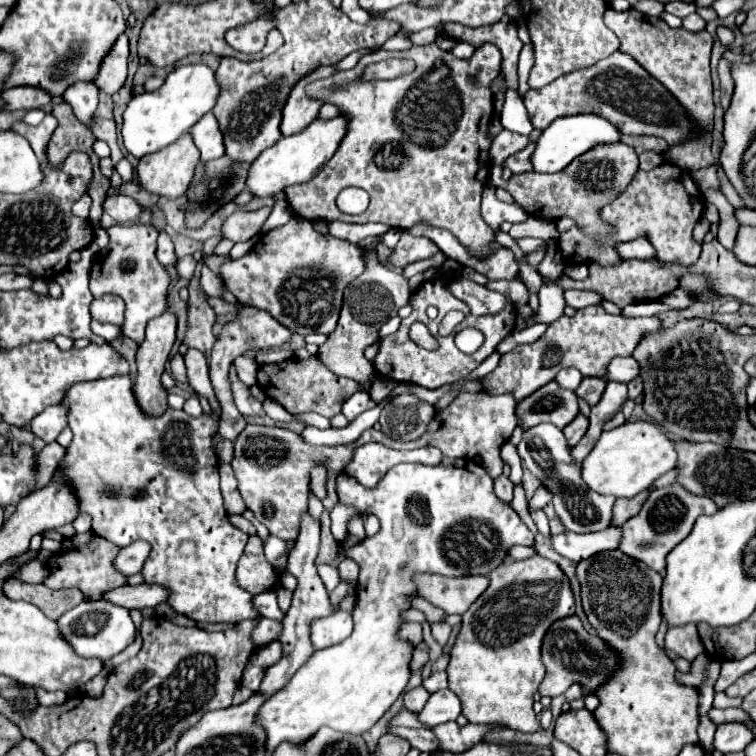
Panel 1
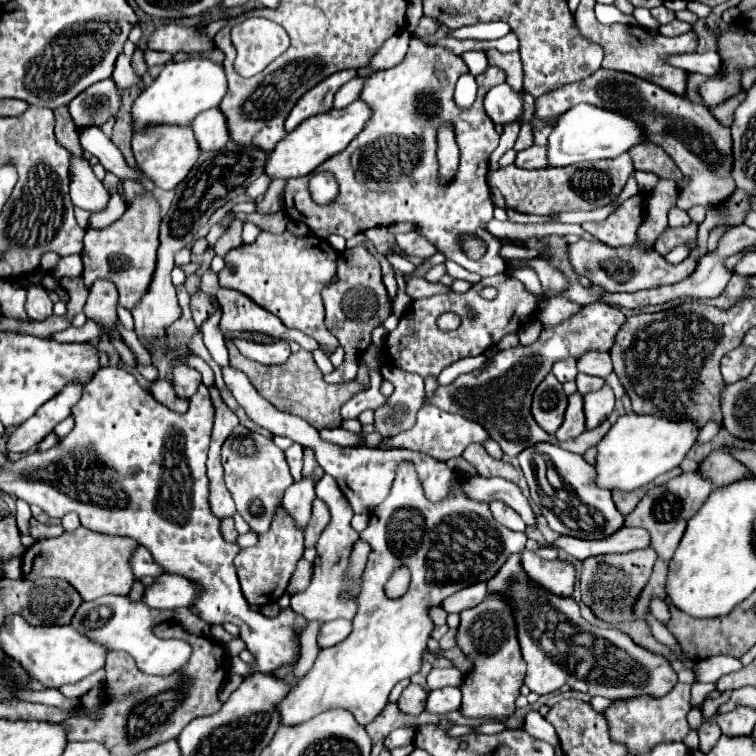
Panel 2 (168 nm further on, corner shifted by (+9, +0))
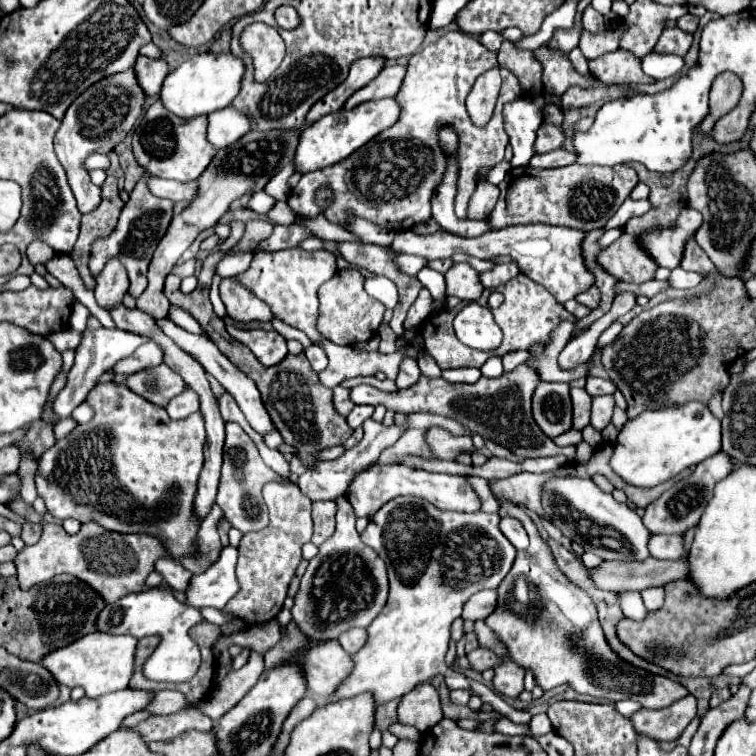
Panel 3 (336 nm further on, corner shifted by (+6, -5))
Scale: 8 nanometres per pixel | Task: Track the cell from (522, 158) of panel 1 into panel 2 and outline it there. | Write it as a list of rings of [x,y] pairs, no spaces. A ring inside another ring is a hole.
[[[530,146],[516,156],[516,166],[532,170],[532,168],[546,168],[548,166],[548,150],[544,146]]]

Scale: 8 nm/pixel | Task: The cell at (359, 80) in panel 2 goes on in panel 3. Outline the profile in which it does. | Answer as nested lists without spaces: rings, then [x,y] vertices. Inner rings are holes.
[[[393,65],[393,67],[385,67],[371,83],[367,83],[365,87],[361,87],[359,91],[355,91],[347,103],[345,109],[353,109],[355,105],[369,101],[369,99],[383,99],[383,97],[393,97],[397,93],[397,89],[401,87],[401,81],[405,77],[405,67],[403,65]]]

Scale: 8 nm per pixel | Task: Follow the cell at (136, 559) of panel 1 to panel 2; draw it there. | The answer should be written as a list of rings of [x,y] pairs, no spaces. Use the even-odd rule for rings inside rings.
[[[140,546],[136,550],[136,556],[132,556],[132,570],[134,570],[136,578],[144,578],[144,576],[158,578],[164,574],[162,566],[152,560],[152,554],[144,546]]]

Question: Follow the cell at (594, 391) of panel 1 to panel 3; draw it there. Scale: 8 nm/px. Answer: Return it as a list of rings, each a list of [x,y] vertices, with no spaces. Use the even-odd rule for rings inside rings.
[[[587,377],[585,391],[587,391],[591,397],[597,397],[597,395],[607,395],[607,393],[613,393],[613,391],[615,391],[615,385],[613,385],[611,381],[607,381],[607,379]]]

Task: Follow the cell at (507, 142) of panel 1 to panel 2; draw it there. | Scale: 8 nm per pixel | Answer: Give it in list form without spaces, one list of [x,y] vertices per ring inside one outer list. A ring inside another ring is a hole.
[[[524,122],[522,128],[520,128],[520,134],[518,134],[518,140],[516,140],[516,146],[514,150],[520,152],[520,150],[526,150],[534,144],[534,128],[530,122]]]

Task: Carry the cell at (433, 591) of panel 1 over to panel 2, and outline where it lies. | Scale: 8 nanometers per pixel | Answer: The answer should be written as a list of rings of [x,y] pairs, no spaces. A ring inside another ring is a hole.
[[[474,584],[470,588],[464,588],[464,590],[456,592],[454,596],[446,598],[444,604],[442,604],[442,608],[446,612],[462,612],[462,610],[468,610],[468,608],[480,604],[486,596],[488,596],[486,584]]]

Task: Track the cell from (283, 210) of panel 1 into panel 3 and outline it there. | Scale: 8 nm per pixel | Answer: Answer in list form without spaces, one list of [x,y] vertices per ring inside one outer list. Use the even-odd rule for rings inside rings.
[[[245,251],[245,253],[229,253],[227,257],[223,257],[223,261],[219,261],[219,265],[215,267],[217,275],[221,277],[231,277],[237,273],[243,273],[249,263],[253,259],[253,251]]]

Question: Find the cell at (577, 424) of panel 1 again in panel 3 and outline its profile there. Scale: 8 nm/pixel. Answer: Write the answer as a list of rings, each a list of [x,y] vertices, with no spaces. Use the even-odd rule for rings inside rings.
[[[571,389],[571,401],[573,401],[573,429],[583,431],[589,425],[591,397],[585,393],[585,389]]]

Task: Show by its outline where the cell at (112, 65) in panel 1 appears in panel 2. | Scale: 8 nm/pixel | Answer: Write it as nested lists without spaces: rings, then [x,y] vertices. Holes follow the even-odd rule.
[[[126,42],[122,54],[120,54],[118,60],[116,60],[116,72],[112,74],[112,78],[116,80],[116,84],[120,84],[120,90],[126,90],[126,88],[130,88],[130,86],[138,86],[138,88],[142,88],[142,90],[146,88],[144,82],[142,82],[142,78],[140,78],[140,76],[134,72],[134,68],[132,68],[134,48],[136,48],[136,46],[132,46],[132,42]]]

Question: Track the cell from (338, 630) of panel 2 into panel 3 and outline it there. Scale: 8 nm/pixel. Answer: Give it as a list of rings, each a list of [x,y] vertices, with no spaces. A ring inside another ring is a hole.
[[[359,627],[349,629],[347,633],[341,633],[341,635],[337,637],[339,645],[341,645],[347,653],[355,653],[355,651],[359,651],[359,649],[363,647],[365,639],[367,639],[367,631],[365,631],[365,629],[359,629]]]

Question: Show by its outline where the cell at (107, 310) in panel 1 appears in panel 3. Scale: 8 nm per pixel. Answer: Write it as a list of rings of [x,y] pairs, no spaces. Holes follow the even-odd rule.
[[[111,259],[111,261],[107,261],[105,269],[97,277],[95,299],[103,309],[111,311],[111,305],[119,305],[123,301],[127,287],[129,287],[127,271],[123,269],[123,265],[119,261]]]

